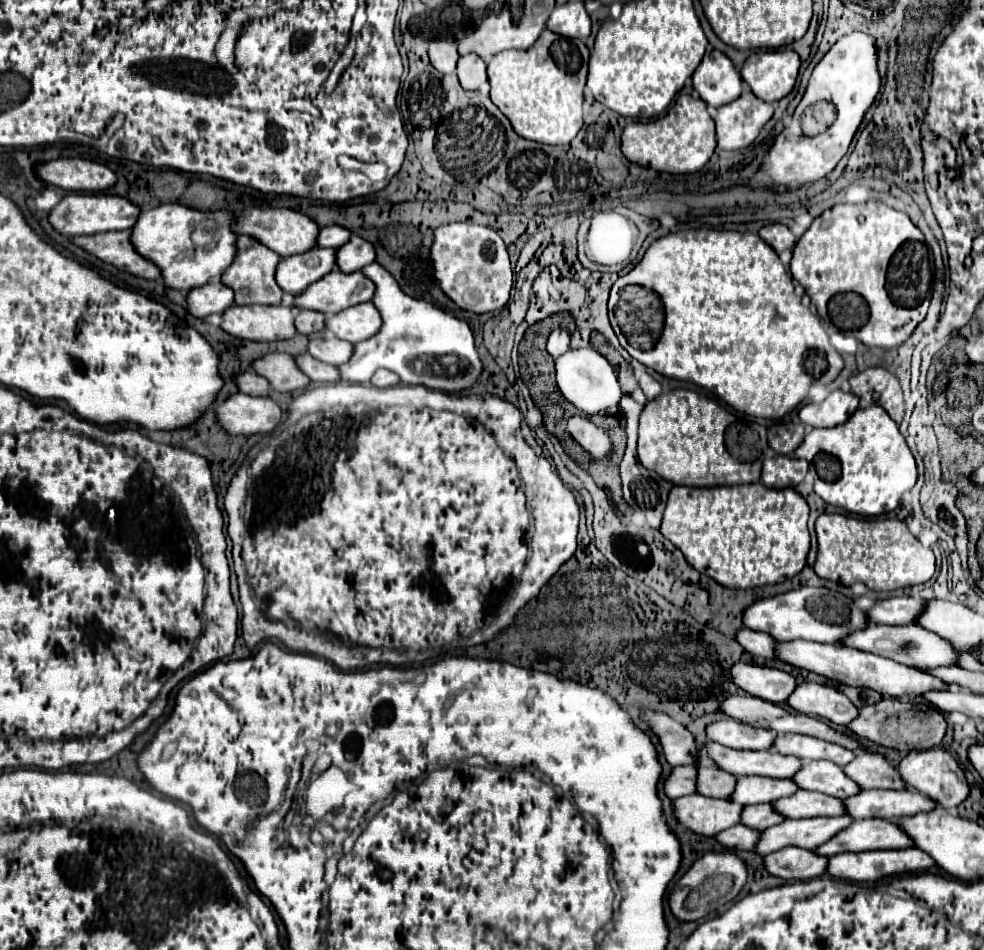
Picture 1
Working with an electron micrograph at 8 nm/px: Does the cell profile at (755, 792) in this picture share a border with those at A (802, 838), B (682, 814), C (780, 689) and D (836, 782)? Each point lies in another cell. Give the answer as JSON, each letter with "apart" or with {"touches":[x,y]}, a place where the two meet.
{"A":"apart","B":{"touches":[735,802]},"C":"apart","D":{"touches":[794,783]}}

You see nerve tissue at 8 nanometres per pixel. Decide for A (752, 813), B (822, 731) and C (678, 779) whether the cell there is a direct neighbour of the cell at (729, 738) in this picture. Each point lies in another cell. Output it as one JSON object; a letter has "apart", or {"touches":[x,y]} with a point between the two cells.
{"A":"apart","B":{"touches":[770,729]},"C":"apart"}

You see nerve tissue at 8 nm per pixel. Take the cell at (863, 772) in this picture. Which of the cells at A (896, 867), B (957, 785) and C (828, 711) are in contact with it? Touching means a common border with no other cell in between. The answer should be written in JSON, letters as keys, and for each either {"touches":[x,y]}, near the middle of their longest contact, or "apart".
{"A":"apart","B":{"touches":[901,778]},"C":"apart"}

